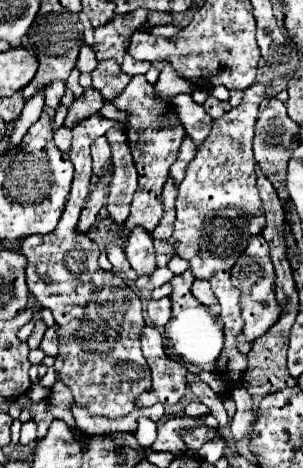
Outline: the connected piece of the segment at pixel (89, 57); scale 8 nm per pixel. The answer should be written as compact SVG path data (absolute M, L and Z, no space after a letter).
M83 45L83 47L81 47L81 53L79 53L79 57L77 57L77 69L79 69L81 73L89 73L89 71L95 67L95 63L97 63L97 59L95 59L93 49L91 49L89 45Z

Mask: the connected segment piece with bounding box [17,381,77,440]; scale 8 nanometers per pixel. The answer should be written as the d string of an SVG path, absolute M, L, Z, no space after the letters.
M57 381L51 387L51 395L41 401L41 403L33 403L27 395L23 395L21 399L17 399L17 403L21 407L27 407L31 411L31 419L37 423L37 439L39 440L45 436L49 425L59 419L65 421L71 429L77 429L73 413L71 413L71 403L73 403L73 395L69 391L69 387L61 381Z

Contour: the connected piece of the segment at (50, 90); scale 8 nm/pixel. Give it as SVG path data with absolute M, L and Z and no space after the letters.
M53 81L43 89L43 93L45 93L45 105L51 107L51 109L57 109L59 103L61 103L61 97L65 93L65 83L63 81Z

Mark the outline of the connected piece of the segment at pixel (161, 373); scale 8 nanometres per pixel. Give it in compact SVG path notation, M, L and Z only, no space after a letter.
M147 327L141 335L141 349L151 369L151 389L139 395L137 407L149 407L153 403L177 403L187 389L187 367L167 357L163 349L163 337L155 327Z

